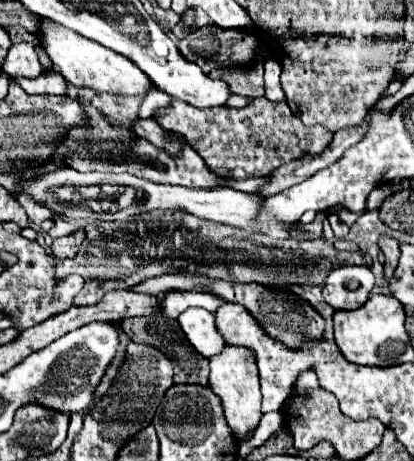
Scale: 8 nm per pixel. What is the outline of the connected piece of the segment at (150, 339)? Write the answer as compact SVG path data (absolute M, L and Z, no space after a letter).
M149 315L149 317L125 317L121 321L123 331L129 335L131 341L135 343L147 343L153 345L157 349L161 349L165 355L169 355L169 359L173 361L173 369L175 369L175 383L195 383L195 385L205 385L209 387L209 361L205 357L201 357L191 343L187 341L183 329L179 327L179 323L175 319L169 319L165 315Z

